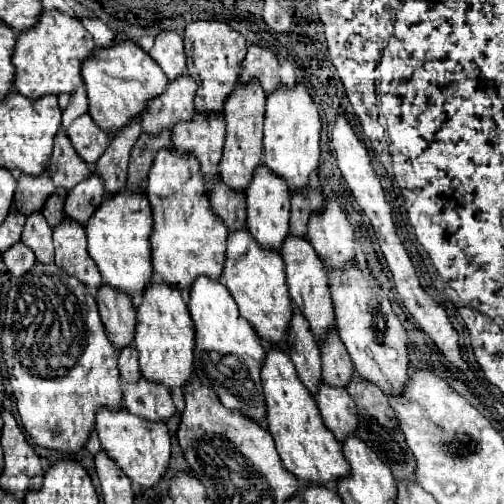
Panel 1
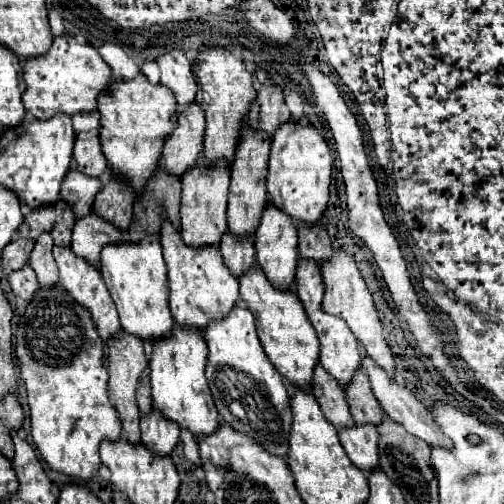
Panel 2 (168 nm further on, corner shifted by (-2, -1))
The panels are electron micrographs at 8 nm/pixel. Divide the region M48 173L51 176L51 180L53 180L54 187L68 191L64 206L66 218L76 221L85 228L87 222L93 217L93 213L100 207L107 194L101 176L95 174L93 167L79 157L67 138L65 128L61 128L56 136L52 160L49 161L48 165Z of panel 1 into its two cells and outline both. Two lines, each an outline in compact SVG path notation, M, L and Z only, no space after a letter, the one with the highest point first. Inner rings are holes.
M61 128L54 143L52 160L48 165L48 173L54 187L71 191L78 183L88 179L92 172L93 167L79 157L67 138L66 129Z
M92 172L88 179L68 191L64 206L66 218L85 228L106 195L101 176Z

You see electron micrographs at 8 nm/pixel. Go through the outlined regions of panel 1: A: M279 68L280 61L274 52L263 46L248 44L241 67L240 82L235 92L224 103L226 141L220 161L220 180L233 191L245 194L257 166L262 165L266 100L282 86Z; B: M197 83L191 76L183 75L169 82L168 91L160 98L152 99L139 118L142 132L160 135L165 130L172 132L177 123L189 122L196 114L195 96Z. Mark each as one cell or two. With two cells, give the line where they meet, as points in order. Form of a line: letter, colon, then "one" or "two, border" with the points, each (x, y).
A: two, border (240, 82), (245, 83), (255, 80), (267, 96)
B: one

